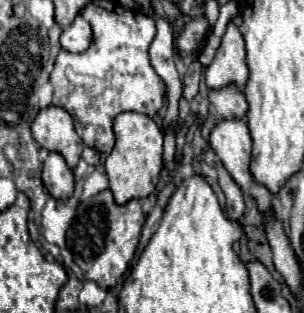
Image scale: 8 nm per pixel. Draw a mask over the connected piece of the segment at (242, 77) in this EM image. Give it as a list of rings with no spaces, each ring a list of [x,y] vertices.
[[[234,21],[228,23],[222,43],[214,55],[214,61],[206,69],[206,83],[210,89],[224,87],[230,81],[234,81],[240,87],[244,87],[248,81],[244,39],[238,27],[234,25]]]

